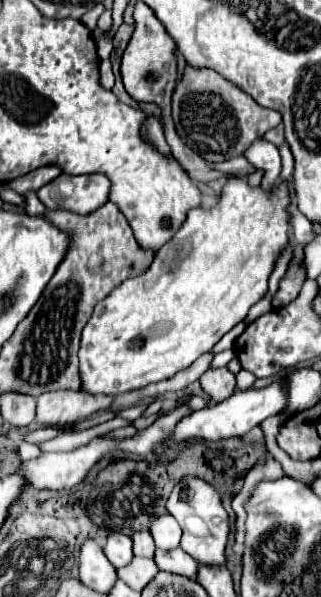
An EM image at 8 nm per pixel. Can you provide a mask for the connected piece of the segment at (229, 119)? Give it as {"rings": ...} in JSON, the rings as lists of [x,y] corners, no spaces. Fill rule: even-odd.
{"rings":[[[185,66],[183,78],[175,86],[171,118],[181,142],[207,162],[241,156],[255,138],[281,122],[281,114],[277,114],[277,110],[259,106],[247,92],[225,80],[215,70],[193,66]]]}

